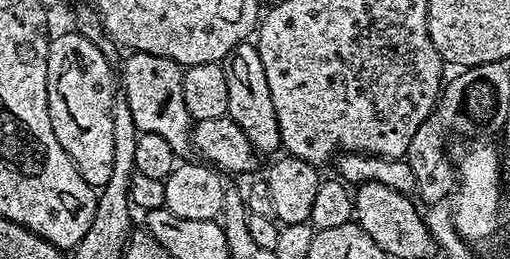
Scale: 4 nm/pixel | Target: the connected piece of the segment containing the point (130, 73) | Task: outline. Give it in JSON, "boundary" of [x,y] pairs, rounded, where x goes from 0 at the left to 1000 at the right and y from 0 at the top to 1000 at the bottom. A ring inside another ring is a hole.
{"boundary":[[[263,197],[245,208],[243,247],[231,259],[231,336],[239,378],[263,452],[269,510],[310,514],[349,606],[361,606],[380,568],[376,444],[365,421],[365,375],[357,375],[357,313],[363,263],[325,220],[302,220],[294,205]]]}

